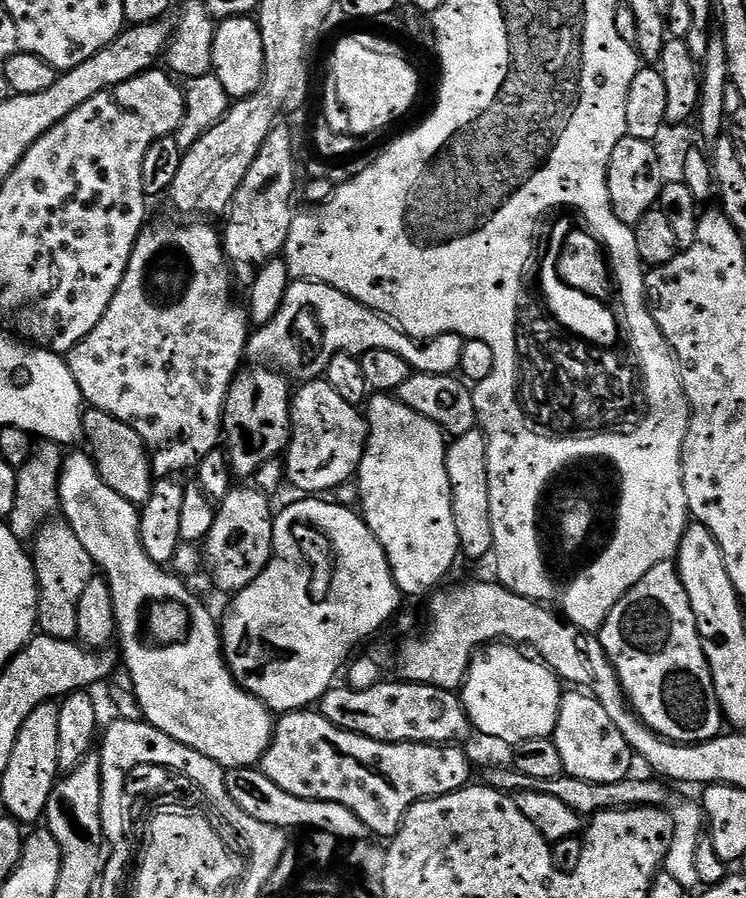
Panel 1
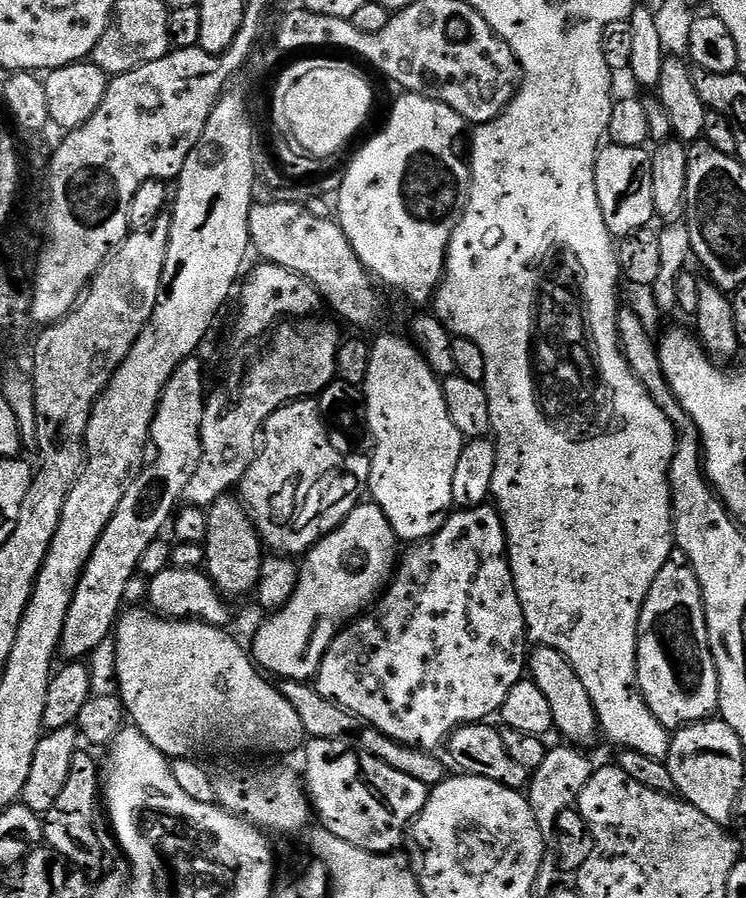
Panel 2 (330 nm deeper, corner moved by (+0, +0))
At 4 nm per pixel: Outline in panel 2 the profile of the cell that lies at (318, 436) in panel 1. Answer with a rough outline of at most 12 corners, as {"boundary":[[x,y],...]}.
{"boundary":[[312,398],[283,404],[238,496],[261,541],[307,554],[356,509],[371,459]]}

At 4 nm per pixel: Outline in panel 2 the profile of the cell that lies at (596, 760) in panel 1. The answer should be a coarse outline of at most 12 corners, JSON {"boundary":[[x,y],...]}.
{"boundary":[[536,646],[526,672],[572,746],[598,736],[596,711],[558,650]]}

